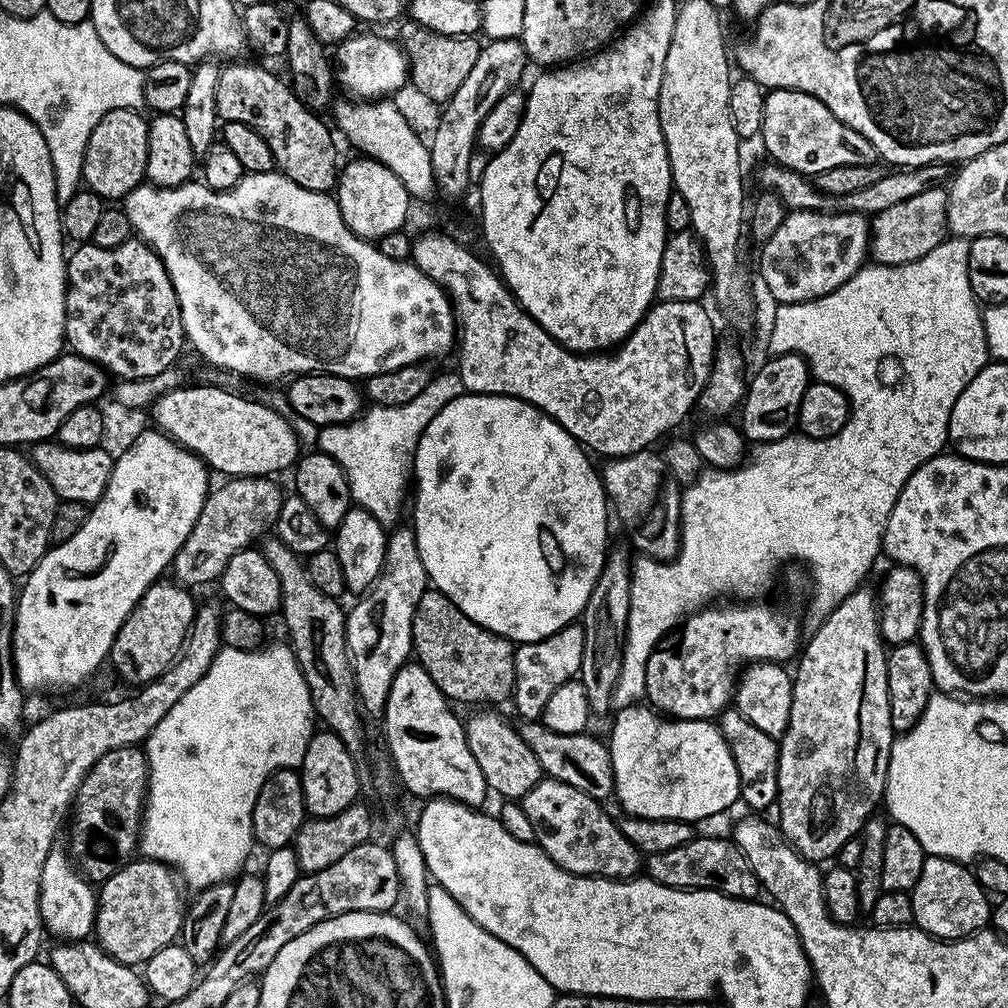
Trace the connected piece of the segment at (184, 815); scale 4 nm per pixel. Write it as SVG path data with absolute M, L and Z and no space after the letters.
M287 643L272 644L269 646L261 646L256 651L247 652L246 650L230 649L221 647L220 653L214 658L214 662L210 666L210 670L206 670L206 674L202 674L202 678L198 678L198 682L194 686L190 686L190 690L186 690L186 694L182 694L182 698L178 698L178 702L174 702L174 706L170 709L170 714L166 714L166 718L162 718L162 722L158 722L158 726L154 726L154 730L148 735L146 741L146 755L148 757L148 798L144 805L144 819L140 829L139 851L143 853L149 860L159 860L162 864L167 864L169 868L178 873L179 879L183 881L189 889L203 890L211 886L211 884L222 884L231 881L233 877L241 871L240 867L248 860L248 855L254 849L254 841L252 839L252 811L254 810L254 802L258 798L258 790L262 790L262 782L266 782L266 778L270 778L272 772L277 772L280 768L295 768L299 769L300 763L304 761L306 754L306 746L312 740L314 735L313 721L314 713L312 711L312 699L310 698L310 690L306 686L306 678L302 674L302 670L298 666L296 656L292 652L291 647Z

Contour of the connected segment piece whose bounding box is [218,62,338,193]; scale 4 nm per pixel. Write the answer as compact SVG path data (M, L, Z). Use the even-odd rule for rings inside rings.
M240 62L225 63L220 69L220 120L242 122L258 130L258 134L266 138L266 146L270 146L270 154L274 154L274 162L279 171L306 190L331 193L338 179L336 144L332 141L333 129L328 129L317 113L298 102L287 79L279 80L270 69L263 68L260 64L236 63Z

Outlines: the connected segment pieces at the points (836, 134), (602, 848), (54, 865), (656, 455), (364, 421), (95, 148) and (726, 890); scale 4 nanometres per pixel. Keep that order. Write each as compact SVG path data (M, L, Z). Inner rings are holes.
M774 88L765 95L759 139L775 163L809 178L833 166L871 164L877 159L874 146L858 130L834 118L818 98L789 88Z
M542 778L524 796L521 796L518 803L522 810L526 810L526 818L530 818L530 823L534 825L535 843L540 849L555 862L559 868L565 868L567 872L573 872L576 876L606 876L609 880L627 880L635 877L636 872L642 868L642 854L622 834L619 823L604 813L605 805L601 801L590 798L582 790L570 786L561 780Z
M53 846L46 858L46 866L42 866L40 917L44 923L45 933L49 937L57 936L57 941L87 940L93 935L96 926L98 892L82 875L73 857L65 849L64 852L60 846Z
M656 450L635 452L629 456L612 458L607 461L605 468L599 469L604 486L604 495L608 497L611 507L620 515L624 528L632 532L631 547L637 548L640 554L657 562L667 562L680 551L680 498L682 486L670 474L663 455Z
M459 371L433 375L426 390L406 402L406 406L372 406L361 411L355 419L342 424L327 424L319 429L319 451L330 454L348 479L352 503L378 518L385 526L397 523L404 508L404 487L409 487L410 473L414 468L416 447L434 414L450 402L465 395Z
M134 108L110 110L110 114L106 114L106 118L102 118L98 126L94 126L94 134L90 134L90 142L86 142L82 180L87 191L96 192L105 201L123 201L139 184L145 183L148 120L140 115Z
M697 835L690 842L686 842L686 846L678 846L674 850L666 850L657 856L647 857L646 876L647 879L656 880L667 888L677 888L678 890L686 890L687 892L692 888L714 890L715 892L726 894L735 900L754 900L762 892L760 883L758 882L758 874L754 874L754 870L750 870L748 857L742 854L740 847L733 844L731 839L724 837L723 840L720 836Z

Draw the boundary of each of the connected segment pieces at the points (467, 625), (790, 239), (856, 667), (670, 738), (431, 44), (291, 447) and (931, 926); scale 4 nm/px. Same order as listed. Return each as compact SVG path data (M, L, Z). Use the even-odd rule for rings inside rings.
M429 590L418 598L418 606L414 610L412 619L412 651L415 663L422 665L426 674L434 678L434 686L442 690L444 697L449 702L460 704L480 704L476 706L500 706L496 704L508 704L514 690L514 658L516 648L513 641L507 640L504 636L494 634L478 622L466 618L446 594L435 590Z
M825 210L822 212L789 211L782 226L762 245L760 251L760 276L776 304L797 304L838 290L853 274L865 267L870 252L870 220L859 212Z
M861 586L850 593L845 600L833 610L829 616L823 617L812 637L807 637L798 659L795 661L794 675L792 677L792 705L790 706L790 722L786 726L784 735L779 737L778 747L778 794L774 805L775 811L780 811L778 827L780 835L796 849L800 856L813 862L828 860L835 857L846 846L846 842L857 839L861 835L864 823L873 815L876 807L881 807L884 800L884 788L888 784L888 763L892 753L894 733L890 722L890 698L888 697L888 683L886 682L886 662L888 654L886 645L880 639L880 610L878 596L875 591L867 592L867 587Z
M633 706L631 708L621 708L615 713L616 721L612 724L612 740L610 739L610 751L612 753L612 769L614 770L614 800L617 800L625 809L627 815L638 818L674 818L675 820L686 820L697 822L704 820L707 816L716 816L719 812L724 812L732 803L740 800L740 775L738 766L732 757L732 751L728 743L724 741L724 736L720 733L719 727L715 723L707 720L673 720L657 714L648 706Z
M404 23L399 25L398 43L408 57L410 84L429 98L447 102L468 77L474 62L478 62L481 41L476 36L447 36L426 30L421 24Z
M204 382L197 388L183 386L162 393L151 406L150 414L156 419L155 427L159 431L199 456L213 473L221 472L221 477L272 478L277 475L275 472L287 468L289 471L302 452L301 440L289 417L259 399L247 400L234 391Z
M925 855L922 874L918 874L918 882L910 895L914 906L915 927L938 940L963 940L973 932L981 931L989 923L989 893L976 880L975 871L961 861Z

